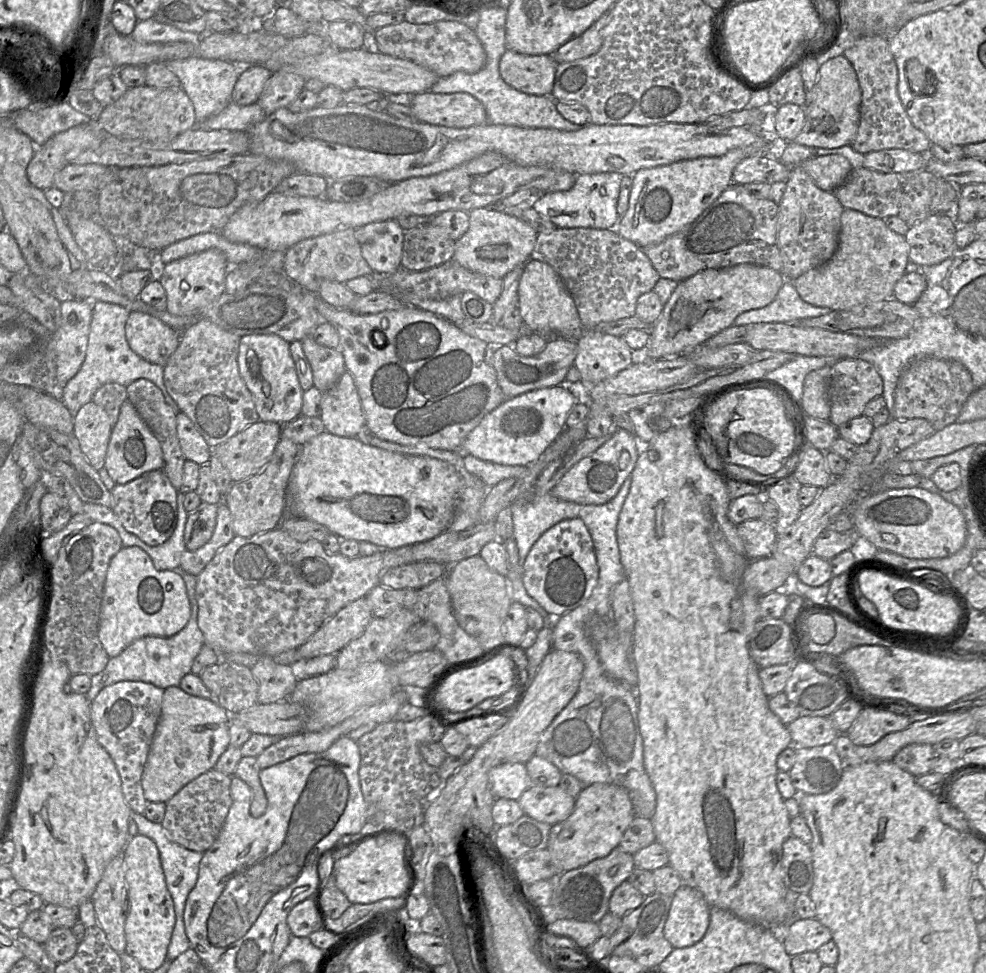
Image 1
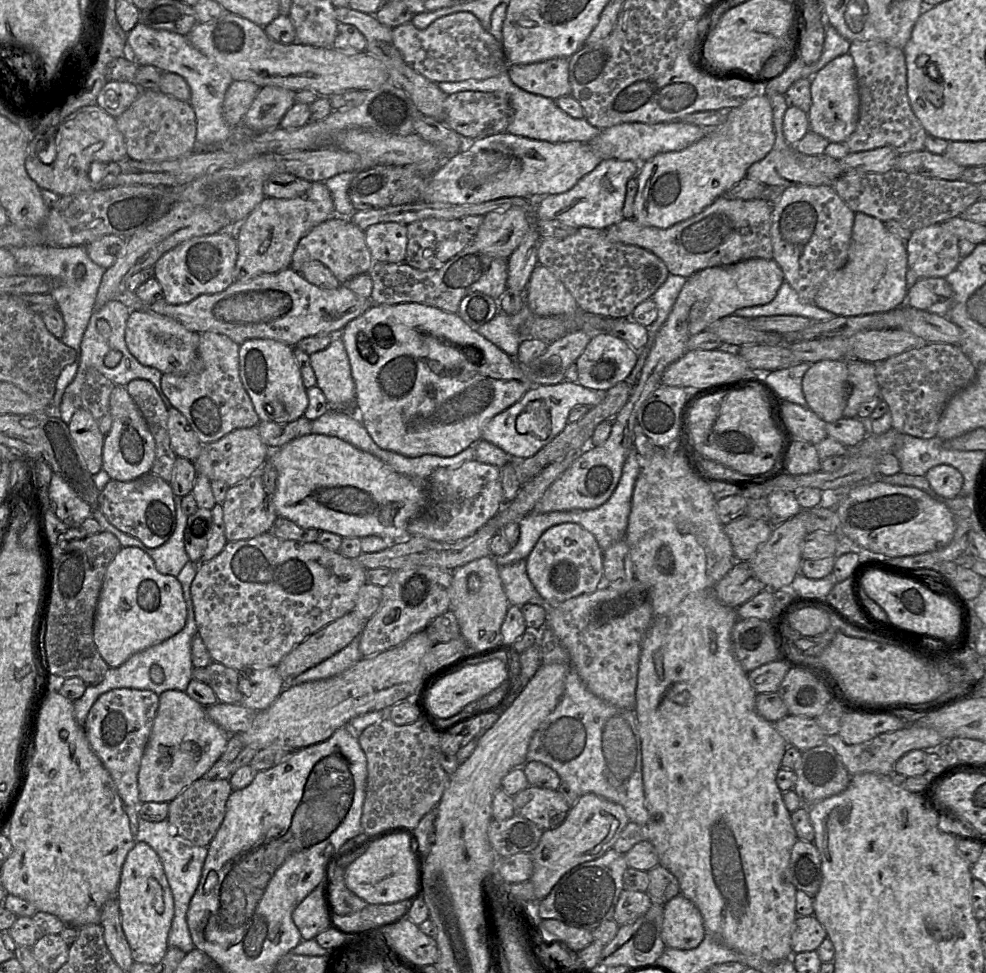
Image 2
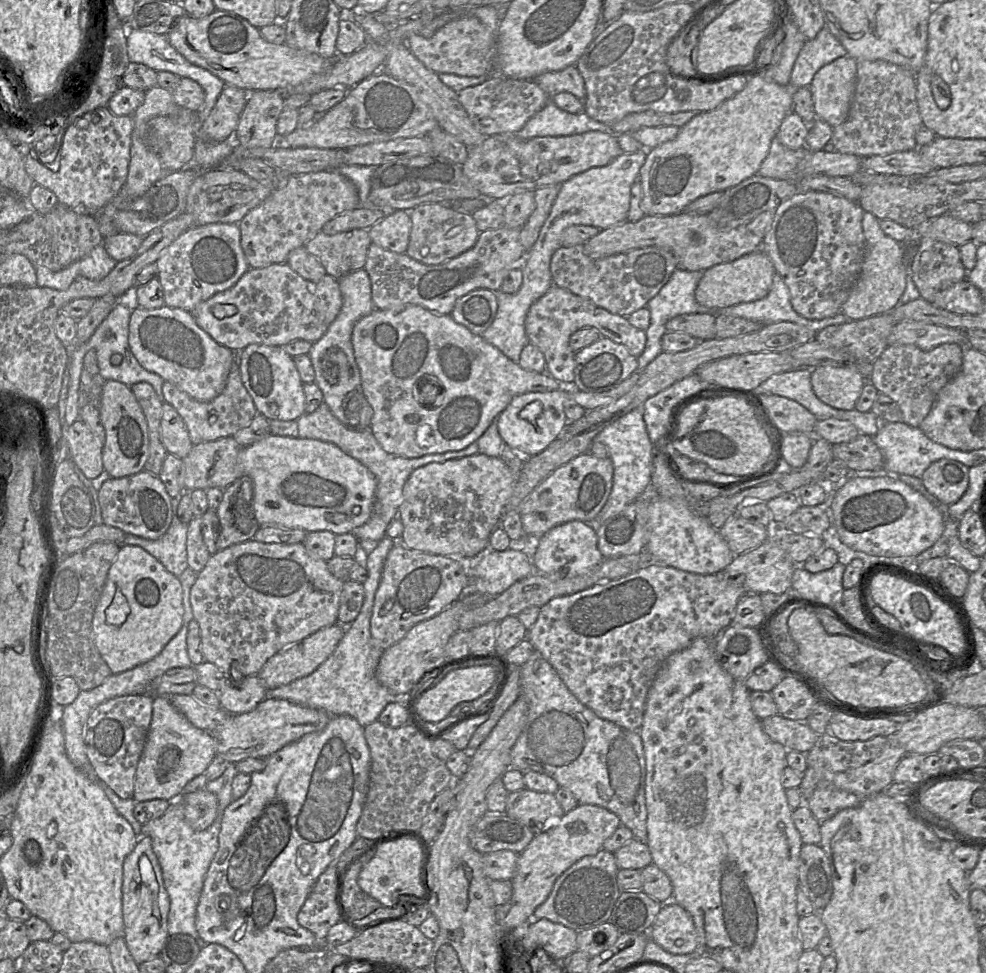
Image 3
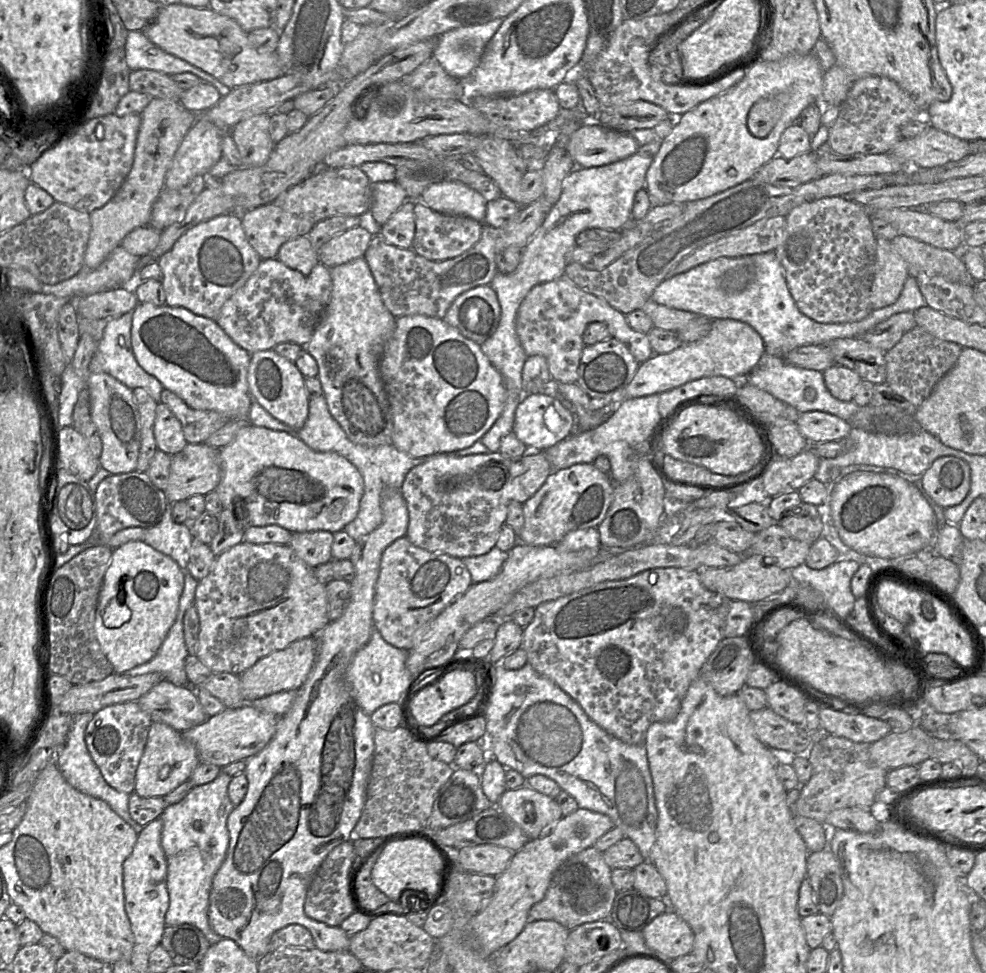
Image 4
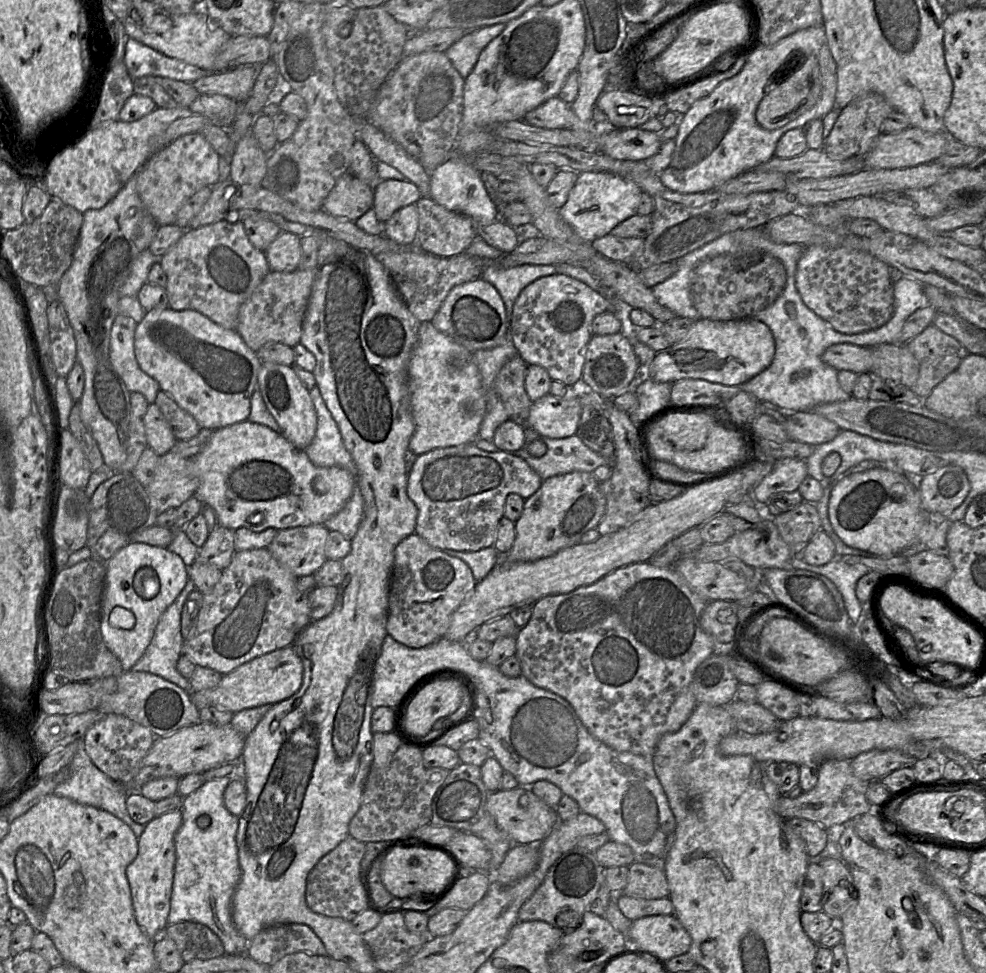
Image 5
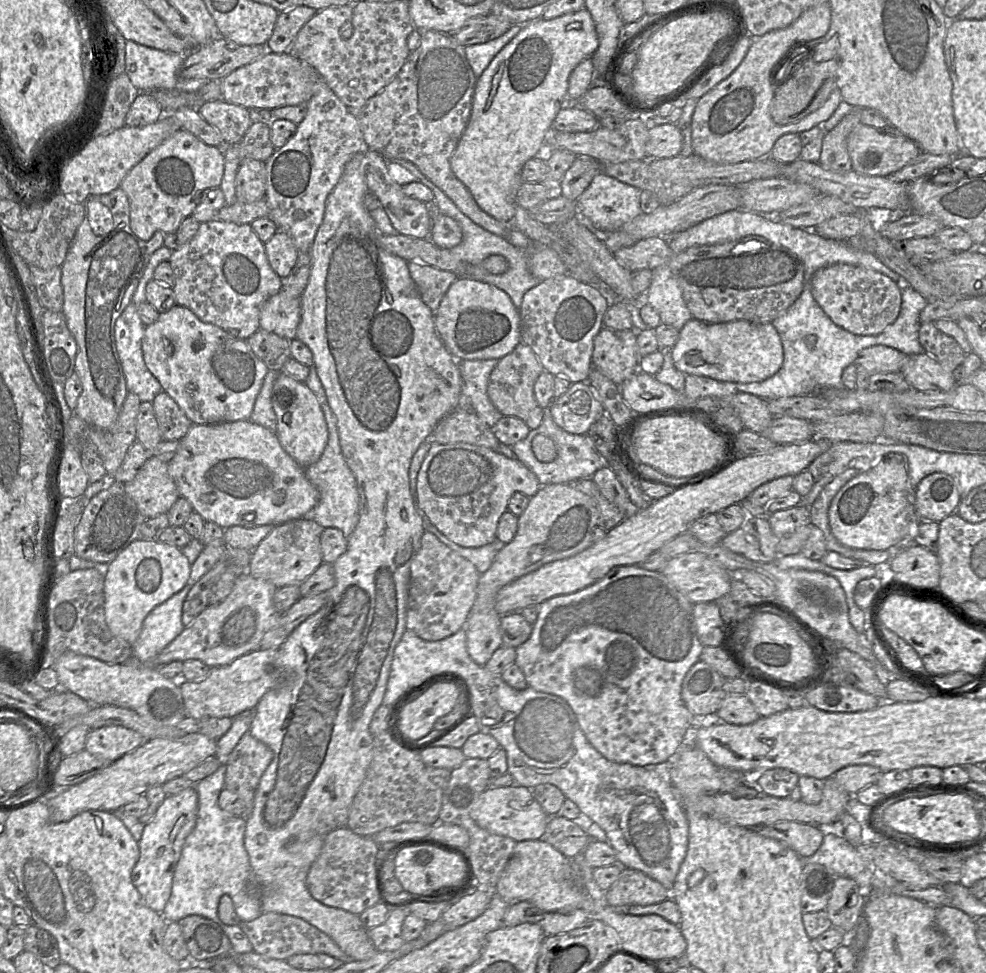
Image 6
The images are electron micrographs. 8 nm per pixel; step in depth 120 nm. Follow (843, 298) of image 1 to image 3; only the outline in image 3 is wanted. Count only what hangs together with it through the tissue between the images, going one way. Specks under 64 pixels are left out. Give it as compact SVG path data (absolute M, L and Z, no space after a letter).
M864 211L862 229L865 257L859 277L842 307L842 313L851 320L890 313L900 304L906 289L907 267L903 244L887 236L880 227L879 219L870 212Z

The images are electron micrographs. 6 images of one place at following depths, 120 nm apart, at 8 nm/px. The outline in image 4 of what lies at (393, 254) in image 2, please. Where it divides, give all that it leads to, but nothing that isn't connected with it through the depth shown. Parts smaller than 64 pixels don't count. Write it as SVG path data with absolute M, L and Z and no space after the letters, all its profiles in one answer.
M407 200L381 226L379 235L390 245L401 249L411 249L415 235L415 208L416 201Z

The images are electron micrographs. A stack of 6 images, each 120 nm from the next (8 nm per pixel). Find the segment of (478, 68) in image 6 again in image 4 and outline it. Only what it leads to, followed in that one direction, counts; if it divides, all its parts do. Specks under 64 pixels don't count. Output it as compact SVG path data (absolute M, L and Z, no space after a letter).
M503 18L455 28L435 39L432 55L444 70L459 81L468 81L483 51L502 25Z

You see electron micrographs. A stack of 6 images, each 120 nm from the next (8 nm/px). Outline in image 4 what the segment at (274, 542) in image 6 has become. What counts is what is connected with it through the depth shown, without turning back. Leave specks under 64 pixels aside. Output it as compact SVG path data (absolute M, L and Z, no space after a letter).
M318 530L292 533L287 544L295 554L309 567L315 567L332 560L331 547L333 534L329 531Z

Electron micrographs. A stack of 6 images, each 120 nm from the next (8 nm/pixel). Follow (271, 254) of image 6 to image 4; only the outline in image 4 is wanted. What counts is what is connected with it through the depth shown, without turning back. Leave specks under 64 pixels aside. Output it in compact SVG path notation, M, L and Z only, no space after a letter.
M298 236L285 242L279 248L276 258L285 266L304 275L309 274L319 263L317 251L307 236Z

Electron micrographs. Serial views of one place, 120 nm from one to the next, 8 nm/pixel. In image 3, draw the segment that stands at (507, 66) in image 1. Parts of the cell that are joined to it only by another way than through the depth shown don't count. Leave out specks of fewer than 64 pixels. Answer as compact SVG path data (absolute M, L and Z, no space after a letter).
M575 65L543 73L533 80L551 98L560 92L571 93L582 101L586 97L584 79Z

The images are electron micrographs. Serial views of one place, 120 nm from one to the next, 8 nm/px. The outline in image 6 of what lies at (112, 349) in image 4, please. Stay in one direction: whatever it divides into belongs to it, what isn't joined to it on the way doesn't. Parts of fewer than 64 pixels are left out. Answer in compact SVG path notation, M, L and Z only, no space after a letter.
M131 302L115 323L115 340L117 352L122 364L128 392L136 394L141 402L151 402L162 391L161 384L147 368L142 352L142 339L145 325L141 321L137 305Z

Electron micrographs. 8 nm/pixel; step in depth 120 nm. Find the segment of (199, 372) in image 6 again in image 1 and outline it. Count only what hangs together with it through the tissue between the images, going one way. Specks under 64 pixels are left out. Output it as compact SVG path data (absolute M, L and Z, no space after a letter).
M131 311L125 325L130 348L146 361L165 366L177 349L181 332L141 311Z

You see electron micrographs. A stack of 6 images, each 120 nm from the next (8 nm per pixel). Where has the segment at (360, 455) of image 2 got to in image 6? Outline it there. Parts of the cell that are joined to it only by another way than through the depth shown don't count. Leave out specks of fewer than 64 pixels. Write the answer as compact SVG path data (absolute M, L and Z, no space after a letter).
M250 419L216 424L192 424L186 435L179 440L178 449L168 462L168 471L180 497L186 498L194 511L205 521L214 522L223 529L231 526L248 529L262 525L276 526L297 520L319 501L319 492L306 478L305 468L283 449L276 433Z

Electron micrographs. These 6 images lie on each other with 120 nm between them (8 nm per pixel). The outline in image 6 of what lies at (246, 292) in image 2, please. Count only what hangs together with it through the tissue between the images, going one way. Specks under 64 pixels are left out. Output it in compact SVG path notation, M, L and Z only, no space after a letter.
M284 290L265 300L260 309L260 329L290 341L296 338L301 318L301 297L287 296Z

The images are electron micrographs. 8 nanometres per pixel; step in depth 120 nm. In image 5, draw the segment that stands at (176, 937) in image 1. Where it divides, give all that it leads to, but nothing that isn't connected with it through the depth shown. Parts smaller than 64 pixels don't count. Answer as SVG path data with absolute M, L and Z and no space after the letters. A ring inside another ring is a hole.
M224 776L204 782L197 790L182 798L180 806L182 824L174 837L176 861L167 922L175 924L193 921L204 924L220 938L225 953L247 954L249 940L238 931L231 914L232 897L241 879L241 868L236 844L239 817L230 813L224 803L224 792L230 780L230 777ZM203 814L207 814L211 819L211 823L206 829L201 829L196 824L197 817Z

